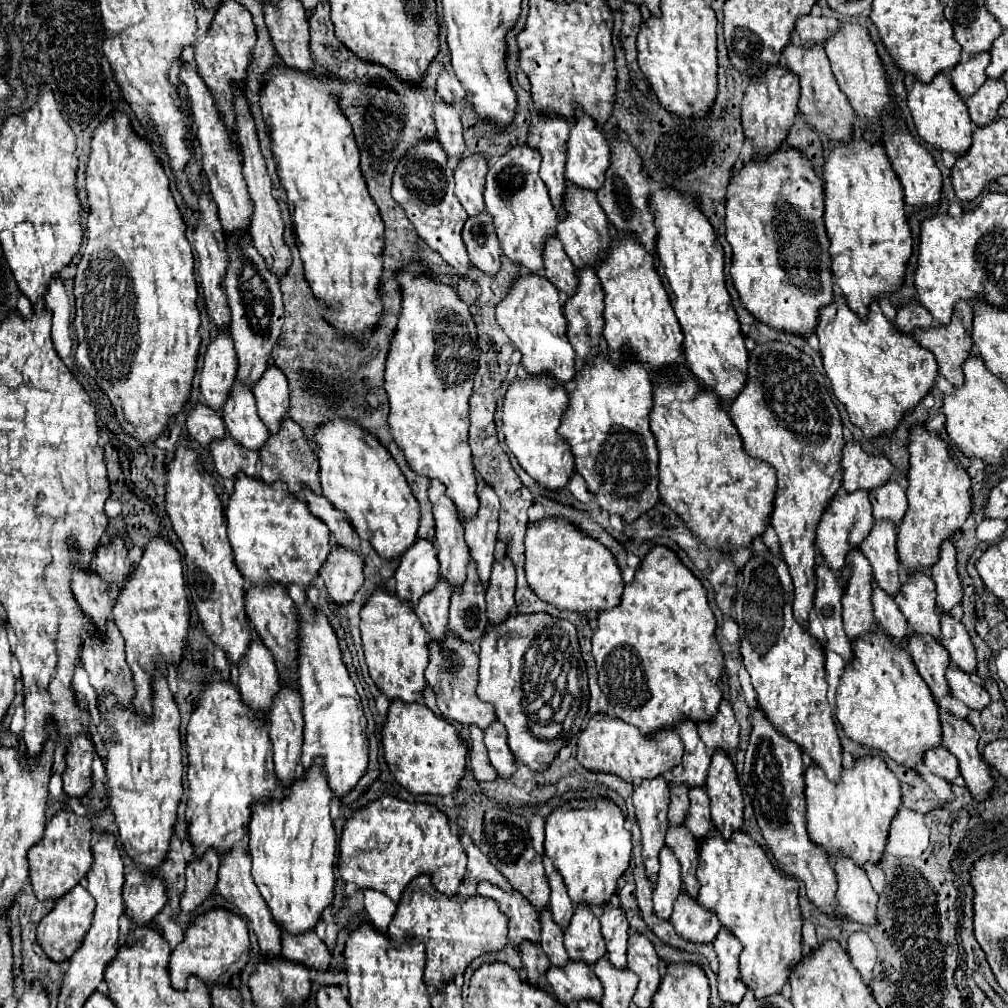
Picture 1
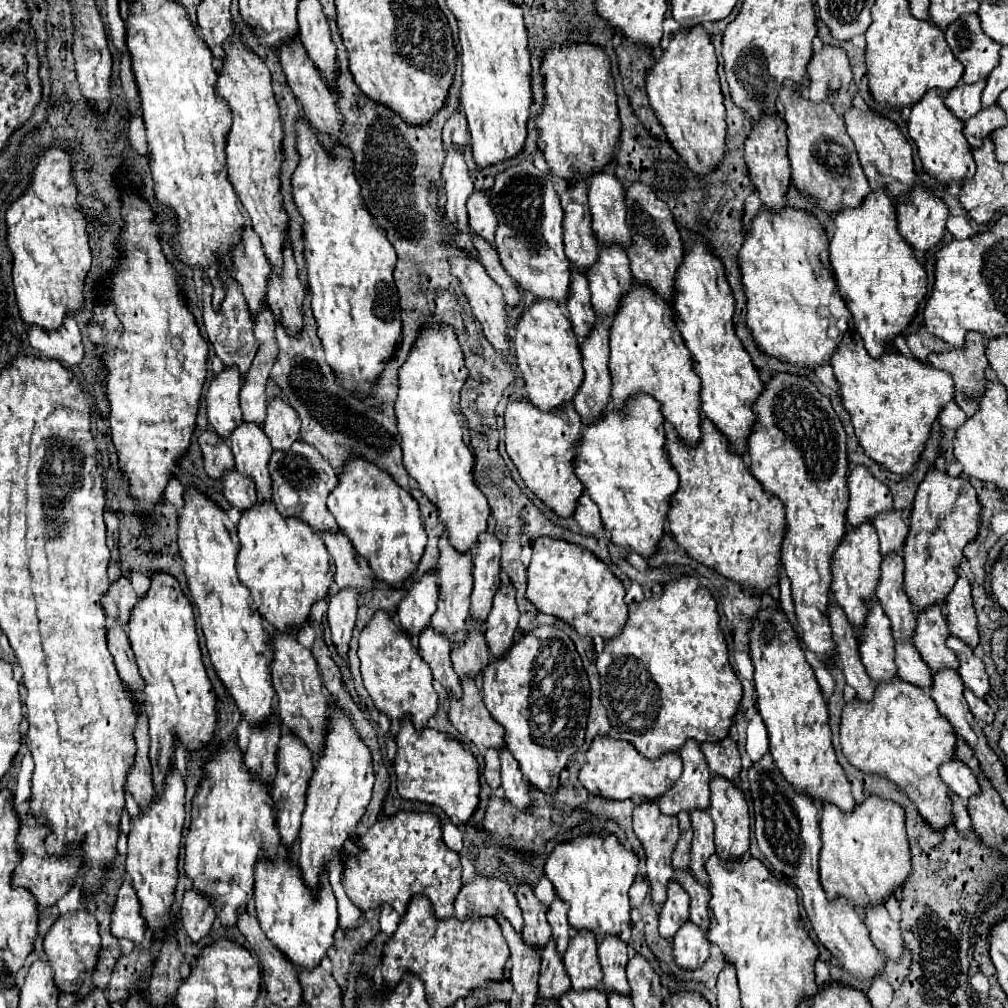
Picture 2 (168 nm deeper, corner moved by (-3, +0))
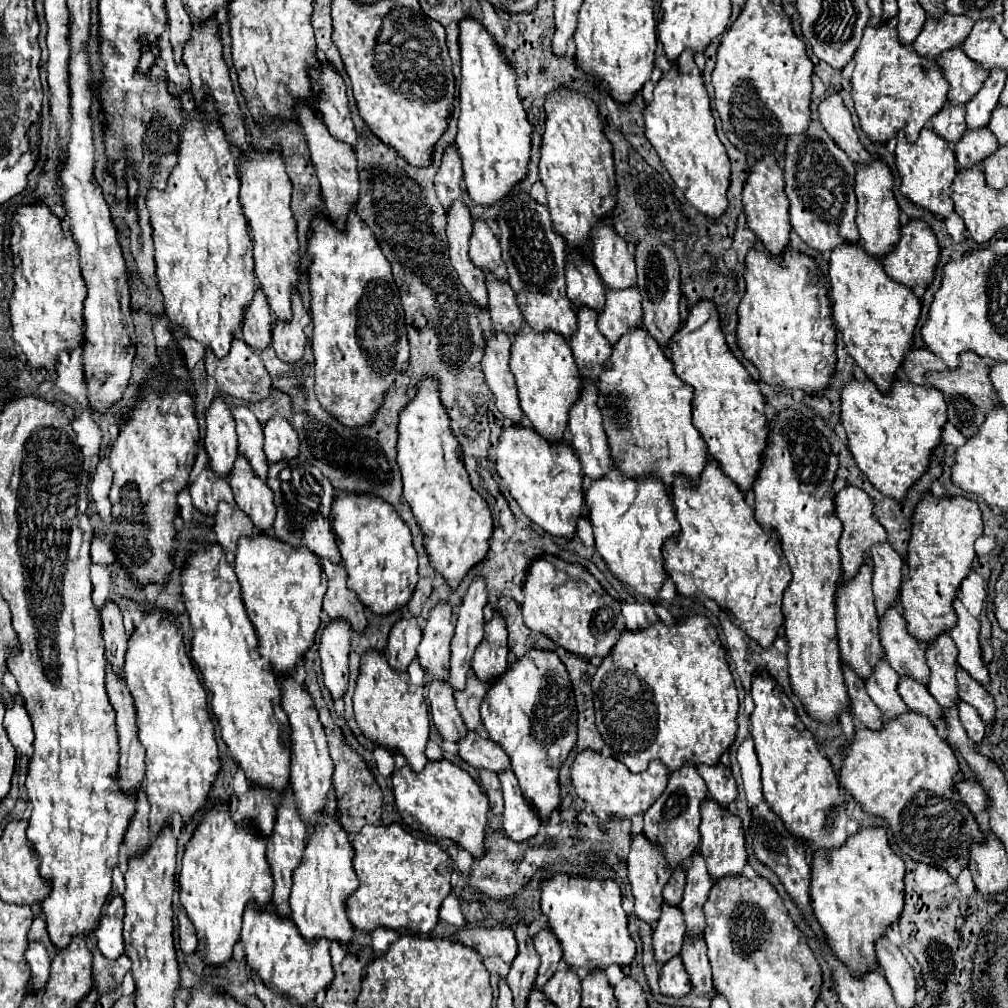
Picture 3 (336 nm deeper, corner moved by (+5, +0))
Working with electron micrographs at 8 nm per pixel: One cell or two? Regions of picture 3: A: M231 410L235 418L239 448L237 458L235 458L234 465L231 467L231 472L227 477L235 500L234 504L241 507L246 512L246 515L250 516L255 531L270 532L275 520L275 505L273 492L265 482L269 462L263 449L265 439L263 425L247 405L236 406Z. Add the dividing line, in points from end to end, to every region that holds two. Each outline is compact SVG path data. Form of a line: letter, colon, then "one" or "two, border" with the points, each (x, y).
A: two, border (239, 451), (249, 461), (253, 471), (264, 481)

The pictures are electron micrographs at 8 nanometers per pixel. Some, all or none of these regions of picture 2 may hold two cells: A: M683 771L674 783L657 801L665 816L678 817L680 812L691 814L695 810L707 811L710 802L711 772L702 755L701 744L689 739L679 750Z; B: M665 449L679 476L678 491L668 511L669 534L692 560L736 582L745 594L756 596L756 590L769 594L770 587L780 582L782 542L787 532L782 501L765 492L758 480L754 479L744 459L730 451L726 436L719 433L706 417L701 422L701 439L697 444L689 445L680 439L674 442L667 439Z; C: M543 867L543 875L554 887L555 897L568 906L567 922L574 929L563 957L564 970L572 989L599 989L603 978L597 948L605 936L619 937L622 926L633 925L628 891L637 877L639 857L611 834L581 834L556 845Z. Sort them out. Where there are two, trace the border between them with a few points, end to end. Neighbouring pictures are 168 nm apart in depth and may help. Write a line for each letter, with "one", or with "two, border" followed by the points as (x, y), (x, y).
A: one
B: one
C: two, border (574, 932), (586, 930), (598, 941)

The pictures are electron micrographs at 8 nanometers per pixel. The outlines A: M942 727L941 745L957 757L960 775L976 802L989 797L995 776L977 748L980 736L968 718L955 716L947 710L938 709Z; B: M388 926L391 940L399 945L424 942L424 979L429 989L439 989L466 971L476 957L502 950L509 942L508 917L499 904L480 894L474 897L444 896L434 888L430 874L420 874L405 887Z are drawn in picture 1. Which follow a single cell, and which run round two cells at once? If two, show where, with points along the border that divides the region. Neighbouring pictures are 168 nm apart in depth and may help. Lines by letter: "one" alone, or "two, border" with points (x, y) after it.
A: one
B: one

